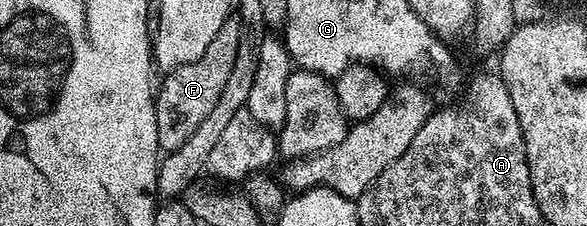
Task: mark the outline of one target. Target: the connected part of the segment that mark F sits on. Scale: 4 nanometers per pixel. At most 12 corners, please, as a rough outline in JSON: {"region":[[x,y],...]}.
{"region":[[238,18],[162,76],[157,137],[176,151],[212,112],[237,58]]}

